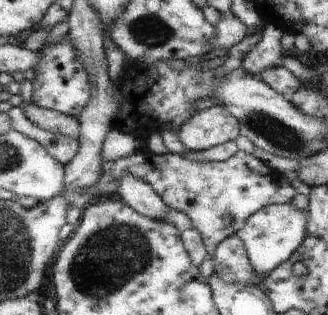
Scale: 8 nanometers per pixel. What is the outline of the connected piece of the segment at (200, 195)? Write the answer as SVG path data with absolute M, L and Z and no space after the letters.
M141 150L132 157L116 159L112 163L104 162L102 169L104 169L104 173L111 174L118 182L122 181L124 177L138 177L138 179L150 183L170 208L187 214L193 228L201 233L206 250L211 257L214 256L218 245L222 241L239 233L240 229L244 229L247 222L257 212L273 204L291 203L292 199L298 194L290 179L286 179L278 171L270 169L266 166L266 163L262 163L252 154L242 151L225 161L206 161L202 163L202 161L188 161L181 155L169 152L166 154L151 154L147 150Z

